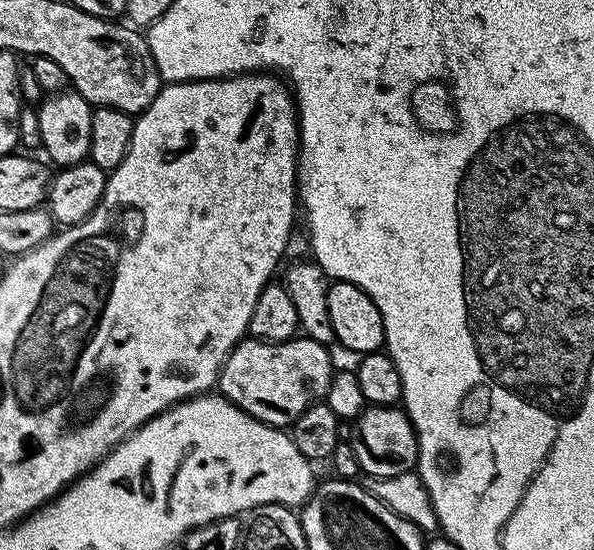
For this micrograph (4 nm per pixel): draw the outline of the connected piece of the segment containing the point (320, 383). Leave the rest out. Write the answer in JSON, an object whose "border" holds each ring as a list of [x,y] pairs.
{"border":[[[295,337],[283,343],[266,343],[263,339],[243,338],[242,342],[230,350],[230,356],[218,374],[217,390],[229,403],[235,403],[244,413],[269,427],[293,428],[294,422],[314,403],[323,402],[330,388],[336,364],[330,360],[331,348],[320,341],[305,337]]]}

